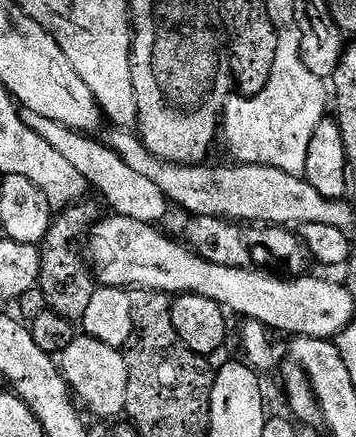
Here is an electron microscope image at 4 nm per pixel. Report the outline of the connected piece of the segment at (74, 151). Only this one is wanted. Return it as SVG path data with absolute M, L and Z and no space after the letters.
M24 112L23 118L26 126L30 126L30 130L34 130L34 134L38 134L46 142L50 142L50 146L54 146L54 150L58 150L58 154L62 154L62 158L66 158L66 162L70 162L70 166L74 166L74 170L78 170L78 174L82 174L89 189L97 188L101 192L111 207L109 209L115 215L134 218L135 221L147 224L158 224L165 218L168 208L170 209L170 202L162 194L162 190L155 186L150 179L135 173L107 143L100 141L99 144L91 135L73 132L72 129L62 126L58 122L50 122L50 118L42 118L42 114Z

